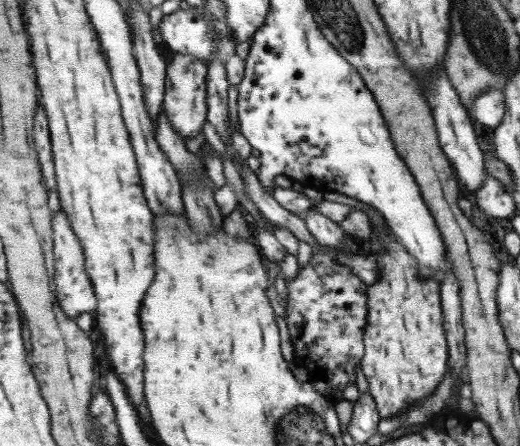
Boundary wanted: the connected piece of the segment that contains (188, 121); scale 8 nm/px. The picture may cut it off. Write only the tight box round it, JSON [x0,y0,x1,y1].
[164,53,210,140]

